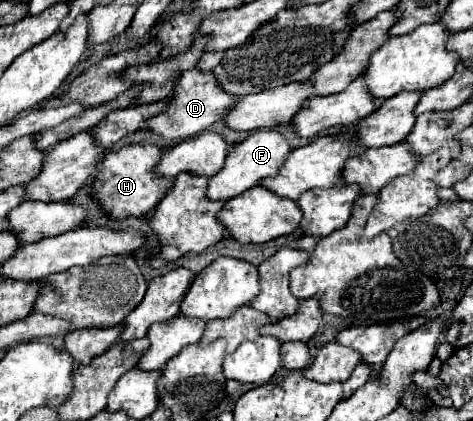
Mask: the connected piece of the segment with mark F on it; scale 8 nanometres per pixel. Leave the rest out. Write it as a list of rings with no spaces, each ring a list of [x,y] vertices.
[[[257,130],[245,142],[233,146],[229,150],[223,168],[213,178],[209,178],[207,196],[211,200],[231,200],[233,196],[257,186],[261,178],[275,176],[279,172],[279,168],[283,166],[285,156],[289,152],[291,152],[291,146],[289,146],[289,142],[285,140],[283,134],[279,134],[275,130]]]

